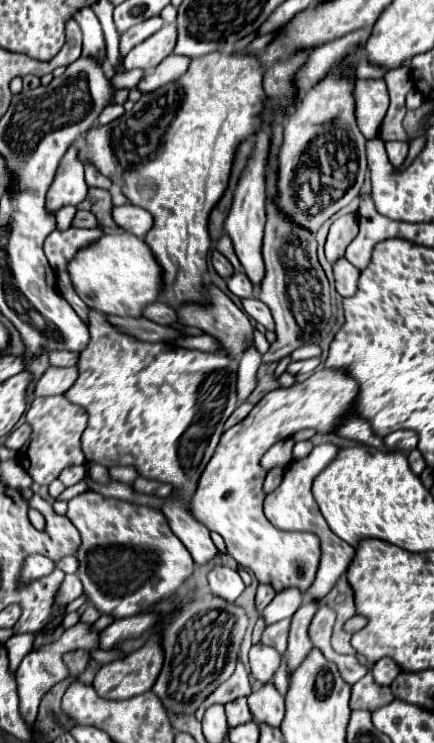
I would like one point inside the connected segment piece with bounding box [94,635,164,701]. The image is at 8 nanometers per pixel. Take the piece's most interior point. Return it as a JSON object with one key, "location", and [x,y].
{"location":[135,674]}

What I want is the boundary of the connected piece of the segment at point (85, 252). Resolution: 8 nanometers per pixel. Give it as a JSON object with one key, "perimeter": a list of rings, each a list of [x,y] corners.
{"perimeter":[[[132,233],[102,235],[92,245],[80,249],[68,263],[68,275],[78,297],[88,307],[106,315],[140,317],[142,309],[156,301],[162,291],[158,261],[154,259],[148,245]]]}

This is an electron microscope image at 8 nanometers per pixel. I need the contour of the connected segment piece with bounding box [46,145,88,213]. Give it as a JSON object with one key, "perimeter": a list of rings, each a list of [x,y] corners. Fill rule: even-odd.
{"perimeter":[[[72,145],[60,161],[56,179],[48,191],[48,209],[56,213],[64,205],[78,205],[84,201],[88,185],[84,181],[84,165],[78,159],[78,147]]]}

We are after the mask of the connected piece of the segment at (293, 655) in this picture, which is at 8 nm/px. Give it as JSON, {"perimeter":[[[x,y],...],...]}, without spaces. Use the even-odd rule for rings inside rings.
{"perimeter":[[[304,601],[302,607],[294,613],[292,617],[292,627],[290,627],[290,637],[288,637],[288,651],[286,651],[286,665],[288,665],[288,677],[300,667],[300,663],[308,657],[312,651],[312,641],[308,637],[308,625],[320,605],[314,601]]]}

